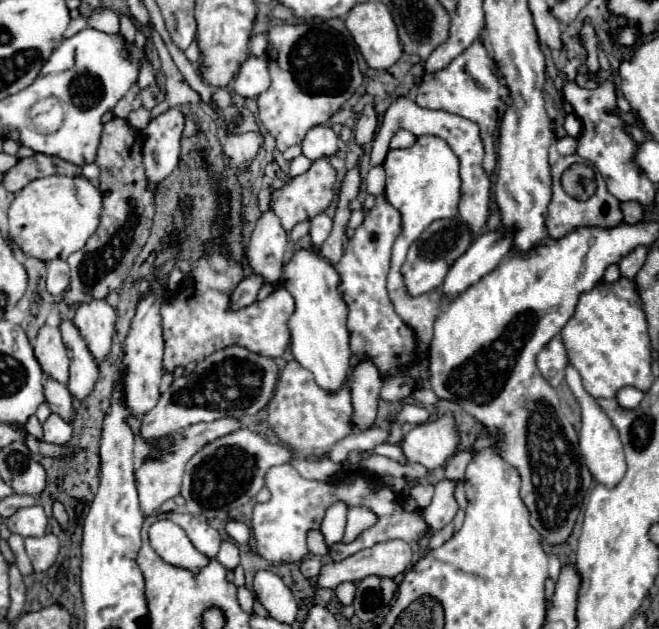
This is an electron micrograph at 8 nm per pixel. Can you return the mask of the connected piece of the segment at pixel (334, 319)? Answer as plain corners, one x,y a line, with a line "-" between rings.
301,249
283,267
281,285
295,297
295,313
289,319
291,353
295,361
313,373
323,391
339,391
351,373
351,345
349,331
345,327
347,305
337,293
337,269
329,261
321,259
315,251

